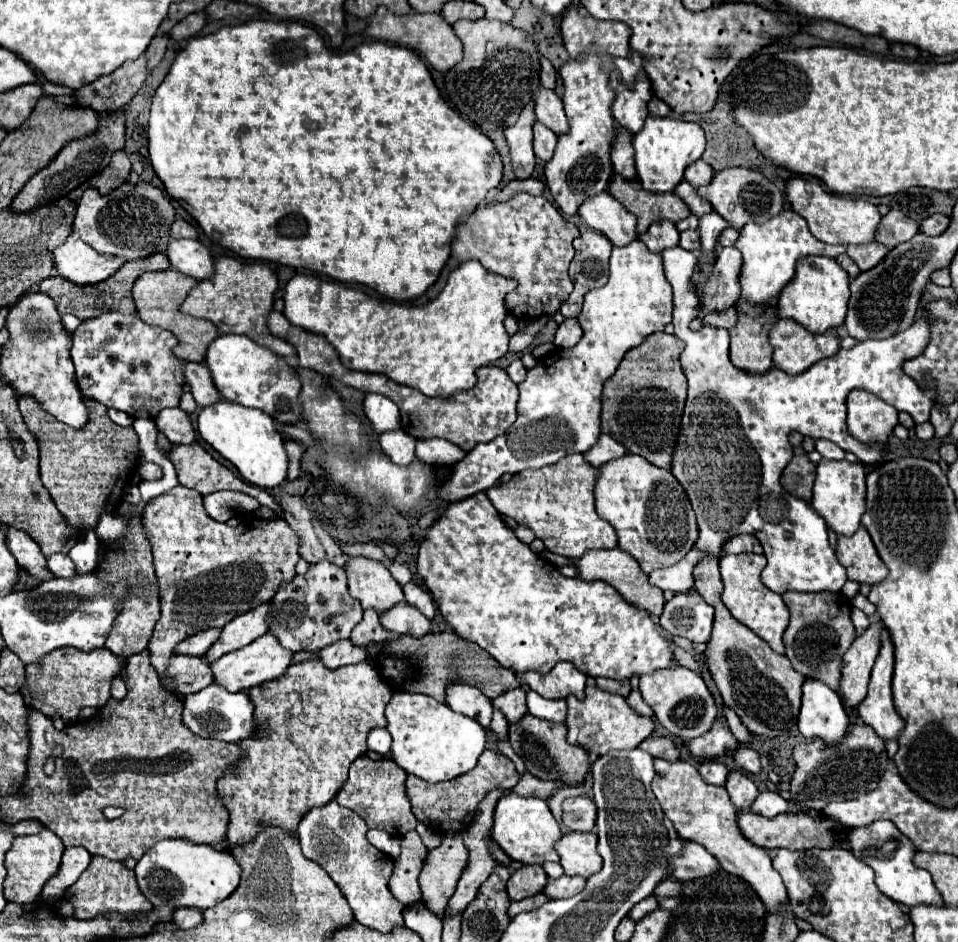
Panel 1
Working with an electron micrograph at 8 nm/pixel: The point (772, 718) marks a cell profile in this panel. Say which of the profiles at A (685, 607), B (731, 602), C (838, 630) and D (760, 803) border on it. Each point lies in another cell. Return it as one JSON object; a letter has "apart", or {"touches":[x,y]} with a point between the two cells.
{"A":{"touches":[709,605]},"B":{"touches":[740,621]},"C":{"touches":[793,666]},"D":"apart"}

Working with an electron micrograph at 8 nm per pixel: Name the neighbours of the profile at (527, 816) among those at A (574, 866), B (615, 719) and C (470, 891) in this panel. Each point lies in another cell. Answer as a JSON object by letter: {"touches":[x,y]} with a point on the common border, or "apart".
{"A":{"touches":[555,848]},"B":"apart","C":{"touches":[493,816]}}

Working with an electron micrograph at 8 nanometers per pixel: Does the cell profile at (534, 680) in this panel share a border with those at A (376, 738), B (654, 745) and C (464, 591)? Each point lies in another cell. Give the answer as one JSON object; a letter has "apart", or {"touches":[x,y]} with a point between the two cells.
{"A":"apart","B":"apart","C":{"touches":[555,665]}}

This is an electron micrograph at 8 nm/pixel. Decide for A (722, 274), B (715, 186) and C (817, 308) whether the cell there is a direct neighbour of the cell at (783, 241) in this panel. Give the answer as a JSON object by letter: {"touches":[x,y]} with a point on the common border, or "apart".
{"A":{"touches":[740,269]},"B":{"touches":[759,222]},"C":{"touches":[795,266]}}

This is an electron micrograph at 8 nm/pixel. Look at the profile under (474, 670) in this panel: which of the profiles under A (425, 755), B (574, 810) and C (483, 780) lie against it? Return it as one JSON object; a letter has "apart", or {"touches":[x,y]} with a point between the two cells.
{"A":{"touches":[424,693]},"B":"apart","C":"apart"}

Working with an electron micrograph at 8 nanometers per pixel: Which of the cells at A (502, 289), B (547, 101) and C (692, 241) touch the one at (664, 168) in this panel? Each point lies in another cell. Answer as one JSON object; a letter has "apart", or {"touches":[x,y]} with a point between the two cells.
{"A":"apart","B":"apart","C":"apart"}

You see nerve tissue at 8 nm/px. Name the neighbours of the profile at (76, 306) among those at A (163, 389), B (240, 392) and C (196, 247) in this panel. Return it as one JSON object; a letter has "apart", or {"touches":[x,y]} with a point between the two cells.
{"A":{"touches":[110,311]},"B":"apart","C":{"touches":[168,260]}}

